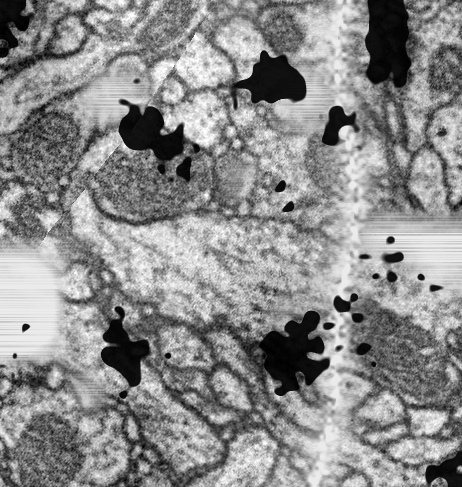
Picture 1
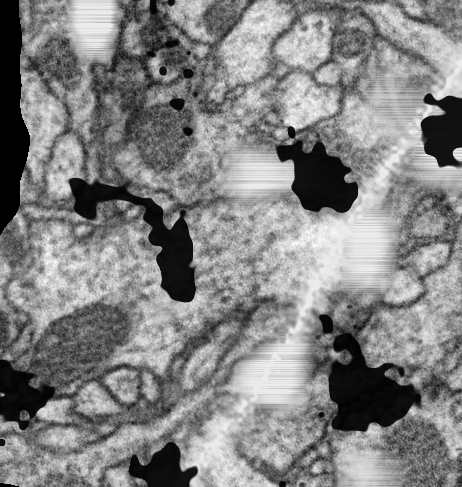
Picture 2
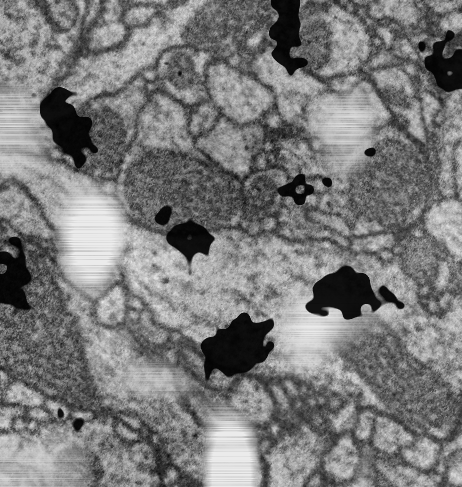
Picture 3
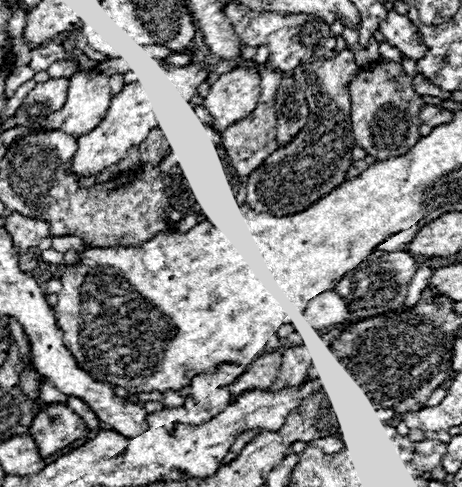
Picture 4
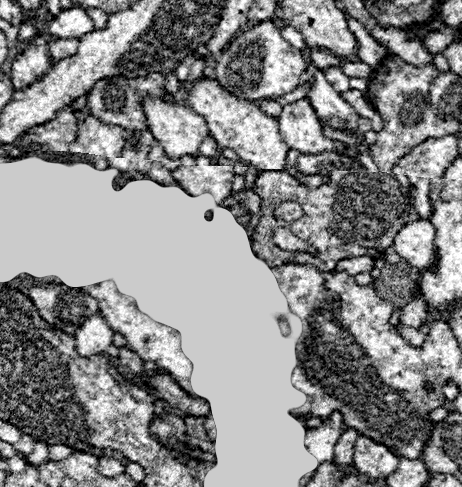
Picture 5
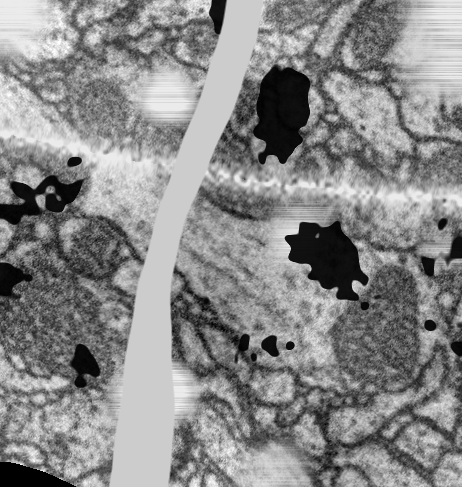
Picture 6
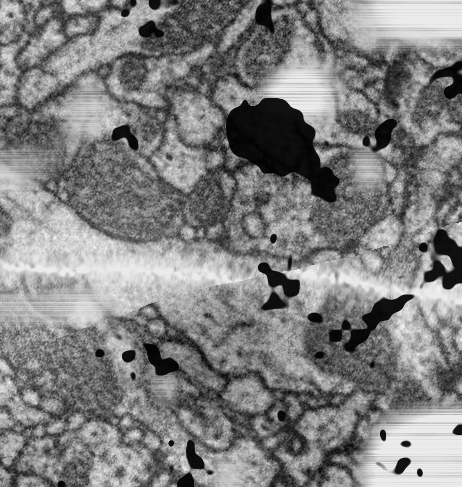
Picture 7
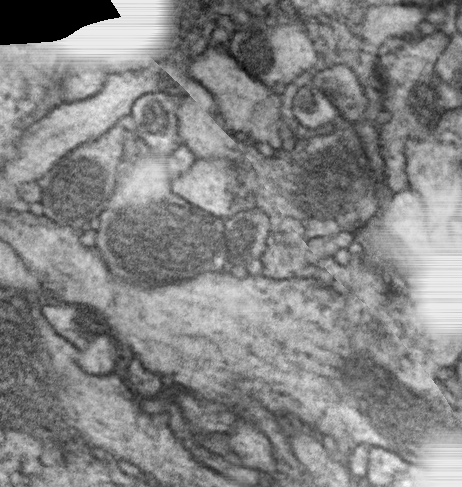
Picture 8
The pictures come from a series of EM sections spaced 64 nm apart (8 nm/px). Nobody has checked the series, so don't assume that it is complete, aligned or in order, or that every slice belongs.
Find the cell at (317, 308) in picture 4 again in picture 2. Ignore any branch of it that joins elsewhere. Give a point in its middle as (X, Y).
(404, 288)

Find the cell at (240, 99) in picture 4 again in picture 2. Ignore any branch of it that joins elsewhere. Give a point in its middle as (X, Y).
(308, 43)

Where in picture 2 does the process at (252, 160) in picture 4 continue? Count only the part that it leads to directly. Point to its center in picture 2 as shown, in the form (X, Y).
(300, 102)

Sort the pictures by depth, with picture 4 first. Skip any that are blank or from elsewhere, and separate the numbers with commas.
4, 6, 7, 5, 3, 8, 1, 2

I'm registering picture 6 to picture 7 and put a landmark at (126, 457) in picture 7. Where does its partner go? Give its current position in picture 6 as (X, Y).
(105, 429)

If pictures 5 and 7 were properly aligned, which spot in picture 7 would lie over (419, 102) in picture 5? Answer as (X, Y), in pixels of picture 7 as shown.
(436, 101)

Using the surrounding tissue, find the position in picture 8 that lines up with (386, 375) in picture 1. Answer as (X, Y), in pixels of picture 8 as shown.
(411, 449)

